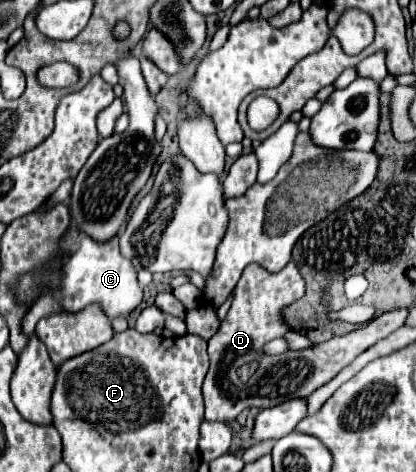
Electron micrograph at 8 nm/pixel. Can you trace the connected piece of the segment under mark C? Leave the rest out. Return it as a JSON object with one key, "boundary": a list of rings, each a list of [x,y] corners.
{"boundary":[[[83,236],[79,250],[65,262],[63,268],[65,268],[65,272],[61,272],[61,284],[51,288],[49,292],[45,292],[45,296],[39,296],[39,300],[33,304],[33,308],[25,316],[23,328],[27,334],[31,334],[35,330],[35,324],[41,318],[53,316],[59,312],[77,314],[85,306],[99,304],[101,310],[107,314],[107,318],[115,320],[121,316],[127,318],[143,302],[143,290],[137,284],[137,272],[131,266],[131,262],[121,256],[117,238],[113,238],[105,244],[99,244],[99,242],[91,240],[89,236]]]}

